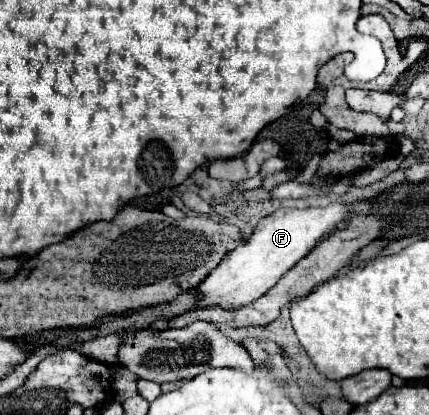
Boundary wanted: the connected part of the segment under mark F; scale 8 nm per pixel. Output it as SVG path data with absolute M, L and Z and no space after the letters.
M332 203L328 207L310 209L278 209L276 213L264 217L254 229L254 235L244 245L230 251L222 259L222 263L196 287L200 301L194 305L194 309L216 305L232 311L256 301L272 285L276 285L288 269L292 269L302 257L306 257L306 253L310 253L322 237L336 229L342 219L348 219L354 207L356 203Z

